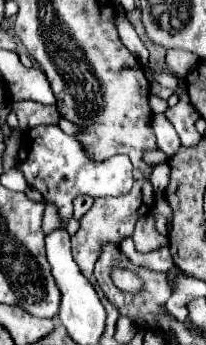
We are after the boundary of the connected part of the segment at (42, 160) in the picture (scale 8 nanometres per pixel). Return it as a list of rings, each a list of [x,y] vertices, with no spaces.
[[[58,124],[34,126],[24,132],[18,152],[16,168],[24,174],[26,184],[38,190],[48,204],[54,204],[62,222],[72,218],[72,200],[76,196],[122,196],[128,194],[134,176],[128,156],[112,156],[104,162],[96,162],[76,136],[68,136]]]

